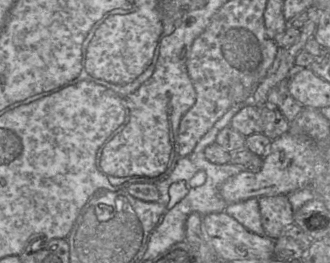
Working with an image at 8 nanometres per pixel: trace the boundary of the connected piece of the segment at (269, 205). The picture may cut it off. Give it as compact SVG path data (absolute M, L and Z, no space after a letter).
M286 195L257 198L265 236L276 240L293 221L293 209Z

